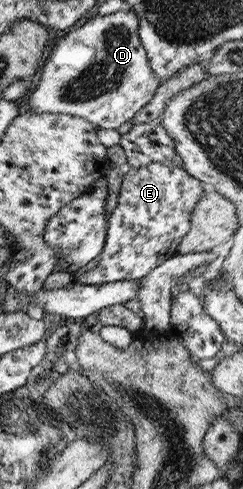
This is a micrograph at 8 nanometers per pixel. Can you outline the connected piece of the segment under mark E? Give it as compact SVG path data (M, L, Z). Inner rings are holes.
M151 162L143 167L124 170L118 204L107 219L103 252L93 268L73 282L97 285L115 281L139 280L178 254L182 237L191 229L191 210L205 193L197 178L180 163Z

